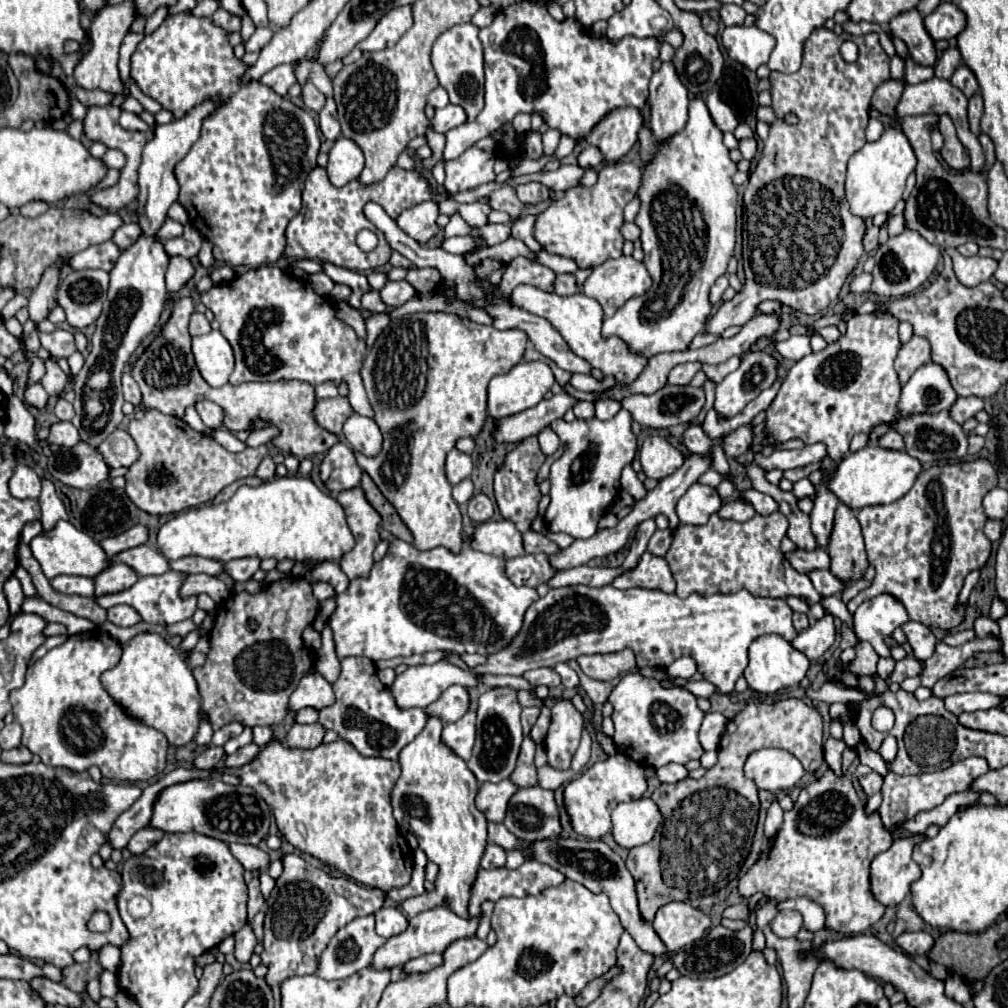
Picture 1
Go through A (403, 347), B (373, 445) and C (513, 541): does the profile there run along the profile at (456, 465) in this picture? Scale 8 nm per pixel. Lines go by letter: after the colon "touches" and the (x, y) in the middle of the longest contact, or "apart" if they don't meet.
A: touches (445, 465)
B: apart
C: apart

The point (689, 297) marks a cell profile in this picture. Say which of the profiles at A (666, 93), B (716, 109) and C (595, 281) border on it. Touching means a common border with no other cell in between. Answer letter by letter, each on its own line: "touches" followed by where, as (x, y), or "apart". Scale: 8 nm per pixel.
A: touches (682, 128)
B: touches (711, 117)
C: touches (635, 295)

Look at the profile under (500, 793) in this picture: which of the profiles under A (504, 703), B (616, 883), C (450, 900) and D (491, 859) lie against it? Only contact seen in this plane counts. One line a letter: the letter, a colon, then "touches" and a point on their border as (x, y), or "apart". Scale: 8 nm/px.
A: touches (493, 781)
B: touches (495, 821)
C: touches (476, 806)
D: apart

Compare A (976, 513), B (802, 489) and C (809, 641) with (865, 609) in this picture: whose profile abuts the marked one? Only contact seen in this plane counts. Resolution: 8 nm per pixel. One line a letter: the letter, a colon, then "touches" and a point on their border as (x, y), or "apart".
A: touches (892, 597)
B: apart
C: apart

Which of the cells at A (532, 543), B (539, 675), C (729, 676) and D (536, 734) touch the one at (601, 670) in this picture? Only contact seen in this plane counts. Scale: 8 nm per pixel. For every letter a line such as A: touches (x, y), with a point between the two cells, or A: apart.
A: apart
B: apart
C: touches (612, 652)
D: apart

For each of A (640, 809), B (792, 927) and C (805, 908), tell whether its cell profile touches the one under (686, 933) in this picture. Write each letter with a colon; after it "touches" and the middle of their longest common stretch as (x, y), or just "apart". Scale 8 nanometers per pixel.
A: apart
B: apart
C: apart

